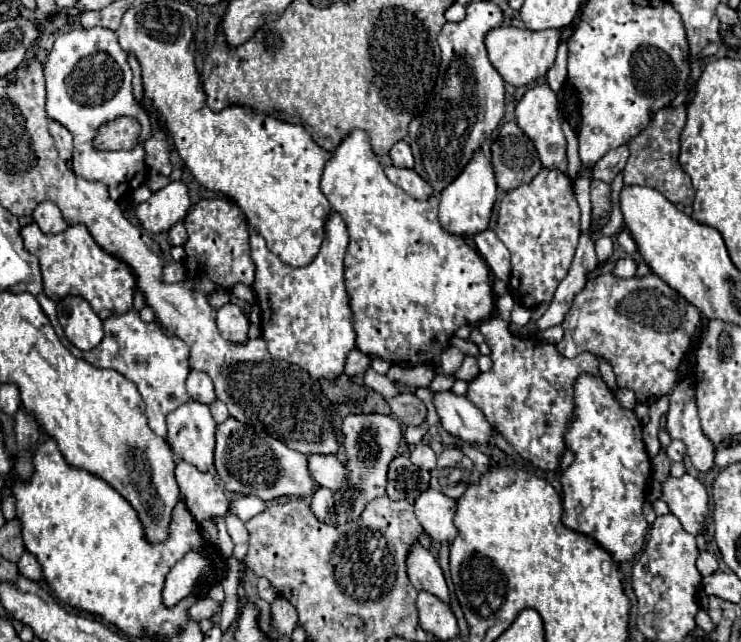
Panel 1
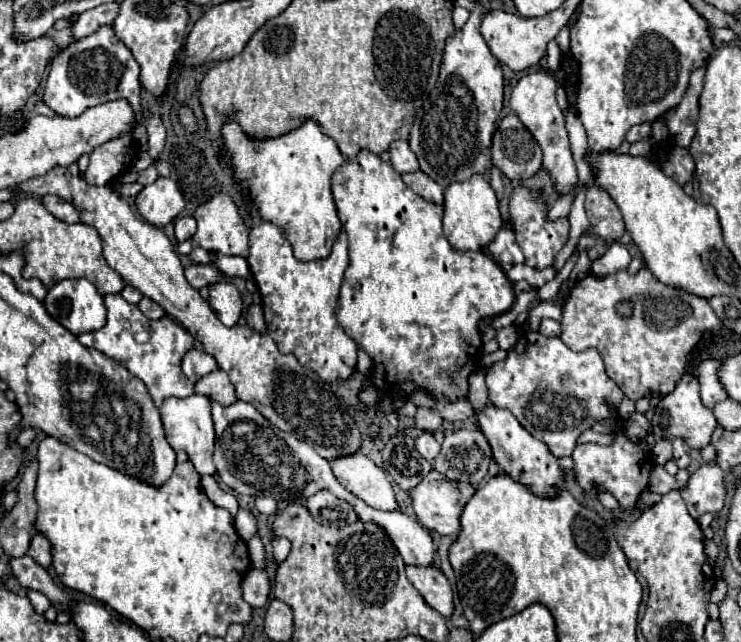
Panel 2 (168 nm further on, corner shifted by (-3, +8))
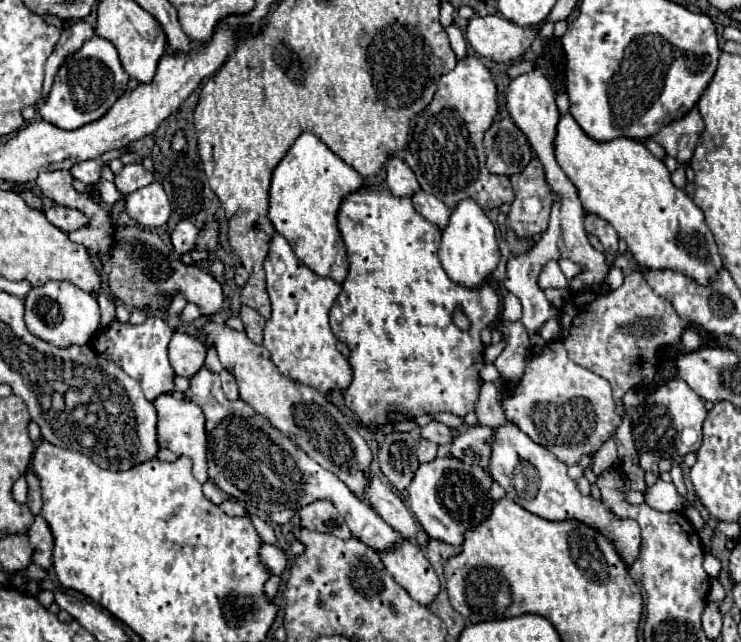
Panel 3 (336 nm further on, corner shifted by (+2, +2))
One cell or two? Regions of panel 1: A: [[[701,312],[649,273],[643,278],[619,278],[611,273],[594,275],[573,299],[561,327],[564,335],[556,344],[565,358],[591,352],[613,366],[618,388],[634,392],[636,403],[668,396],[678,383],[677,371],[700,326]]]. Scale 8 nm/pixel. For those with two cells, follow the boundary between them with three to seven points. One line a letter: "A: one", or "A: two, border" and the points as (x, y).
A: one

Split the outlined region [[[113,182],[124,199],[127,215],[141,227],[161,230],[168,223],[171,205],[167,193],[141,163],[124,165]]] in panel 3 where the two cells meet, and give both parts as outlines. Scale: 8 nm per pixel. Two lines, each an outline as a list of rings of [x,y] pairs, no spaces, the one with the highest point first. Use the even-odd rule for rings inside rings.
[[[131,163],[123,166],[123,170],[115,176],[113,180],[117,191],[121,196],[127,197],[129,194],[147,186],[154,181],[154,173],[146,170],[141,163]]]
[[[153,181],[123,199],[127,215],[141,227],[161,230],[168,223],[171,205],[160,182]]]

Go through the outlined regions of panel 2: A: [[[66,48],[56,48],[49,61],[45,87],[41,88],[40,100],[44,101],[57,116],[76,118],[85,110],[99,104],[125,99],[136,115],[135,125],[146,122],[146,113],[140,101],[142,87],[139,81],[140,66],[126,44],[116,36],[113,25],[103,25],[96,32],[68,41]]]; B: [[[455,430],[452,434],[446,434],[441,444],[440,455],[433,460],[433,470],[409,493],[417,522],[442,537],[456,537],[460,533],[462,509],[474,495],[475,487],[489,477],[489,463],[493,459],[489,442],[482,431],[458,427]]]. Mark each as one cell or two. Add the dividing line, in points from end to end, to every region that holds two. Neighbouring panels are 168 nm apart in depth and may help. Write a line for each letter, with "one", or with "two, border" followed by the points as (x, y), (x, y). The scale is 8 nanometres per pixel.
A: one
B: two, border (433, 470), (437, 470), (453, 481), (469, 482), (475, 486)

